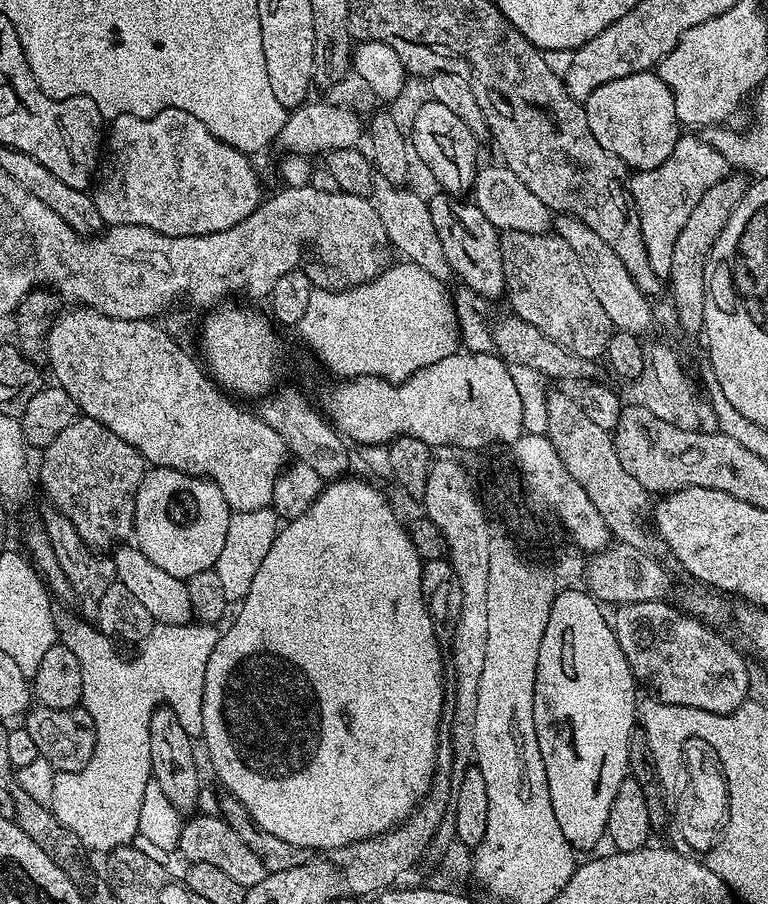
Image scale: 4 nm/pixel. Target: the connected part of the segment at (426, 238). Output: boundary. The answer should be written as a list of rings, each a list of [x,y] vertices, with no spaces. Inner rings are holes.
[[[379,175],[373,179],[370,199],[374,210],[378,210],[378,218],[382,218],[382,226],[386,226],[389,245],[399,255],[401,252],[407,263],[422,266],[426,274],[447,281],[452,276],[452,267],[446,262],[446,254],[442,254],[442,241],[438,239],[438,230],[434,230],[434,218],[430,218],[427,199],[411,192],[408,186],[394,185]]]

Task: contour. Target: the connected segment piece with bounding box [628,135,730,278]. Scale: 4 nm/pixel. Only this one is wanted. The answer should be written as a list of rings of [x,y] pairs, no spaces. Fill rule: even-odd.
[[[681,135],[674,150],[670,150],[670,158],[666,158],[666,162],[653,168],[639,169],[629,179],[628,189],[638,210],[646,258],[650,258],[650,270],[654,270],[656,276],[668,277],[670,254],[682,226],[686,226],[686,218],[690,218],[694,206],[702,202],[706,190],[710,190],[714,182],[722,182],[729,172],[728,160],[714,146],[710,146],[707,139]]]

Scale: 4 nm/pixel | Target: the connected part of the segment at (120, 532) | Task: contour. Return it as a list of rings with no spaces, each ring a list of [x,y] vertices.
[[[81,415],[43,449],[41,456],[44,457],[40,468],[38,464],[39,487],[48,495],[51,507],[76,527],[79,539],[84,539],[92,548],[108,550],[133,535],[131,519],[104,520],[107,516],[132,518],[136,515],[136,495],[146,471],[146,461],[130,442],[118,438],[105,424]]]

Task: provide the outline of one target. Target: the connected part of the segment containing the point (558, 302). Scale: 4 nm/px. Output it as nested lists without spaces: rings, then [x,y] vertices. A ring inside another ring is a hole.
[[[532,231],[528,234],[521,232],[505,232],[500,238],[500,249],[502,250],[502,270],[504,271],[504,290],[506,293],[506,301],[513,313],[536,326],[544,335],[548,335],[551,340],[561,344],[567,352],[572,348],[576,348],[574,355],[578,352],[584,352],[584,359],[599,361],[605,355],[608,343],[610,342],[614,329],[610,318],[606,318],[606,310],[602,310],[602,305],[598,303],[598,298],[594,298],[594,290],[590,290],[590,282],[586,282],[586,274],[582,270],[582,262],[578,258],[578,254],[574,254],[574,250],[570,250],[570,246],[566,241],[555,234],[545,234],[543,231]]]

